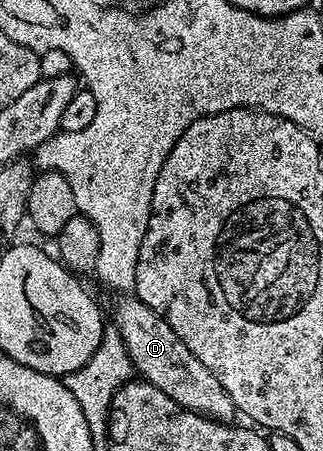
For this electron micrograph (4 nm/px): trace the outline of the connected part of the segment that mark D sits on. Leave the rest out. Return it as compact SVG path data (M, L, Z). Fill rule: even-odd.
M122 295L114 305L113 328L117 329L120 339L130 356L130 362L134 365L134 373L152 387L160 387L168 399L194 413L200 413L212 421L230 423L235 420L236 410L232 399L228 399L228 391L220 387L216 375L184 347L180 335L168 327L168 323L162 318L157 309L148 307L137 295Z

